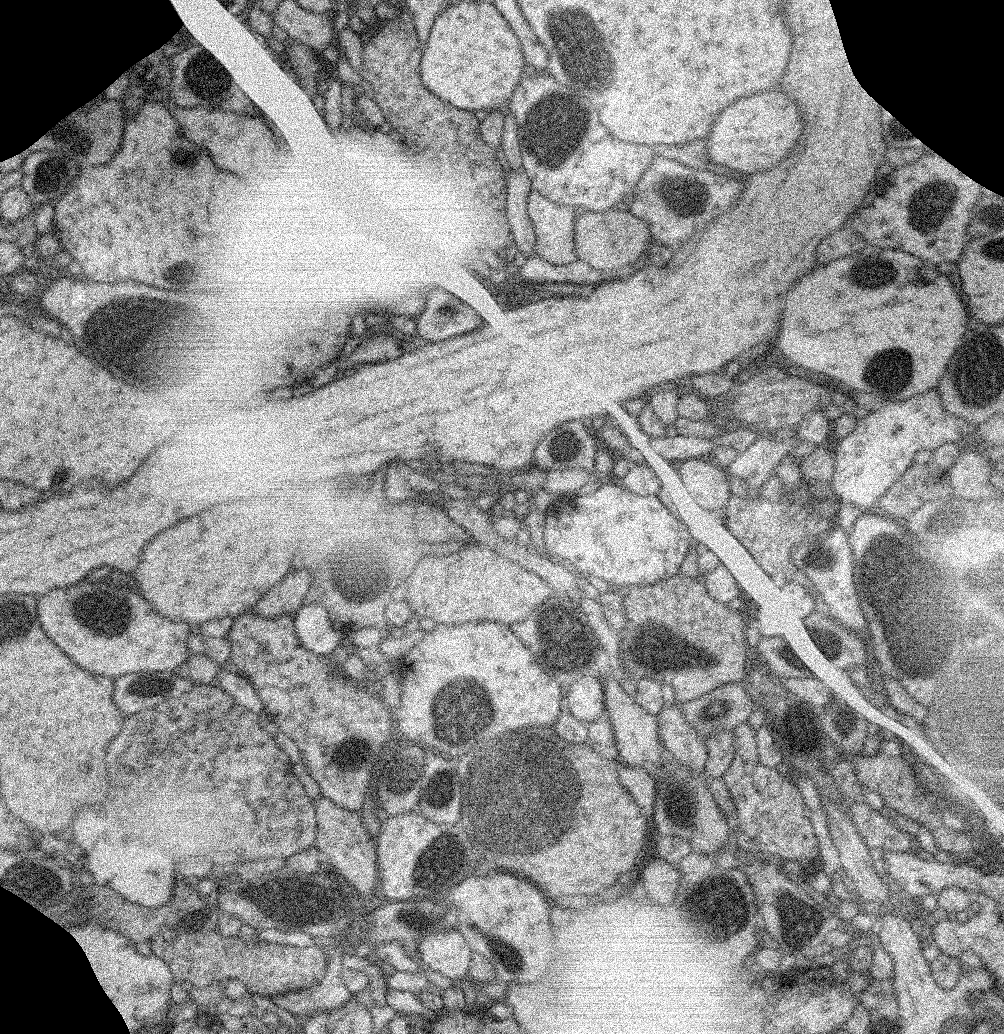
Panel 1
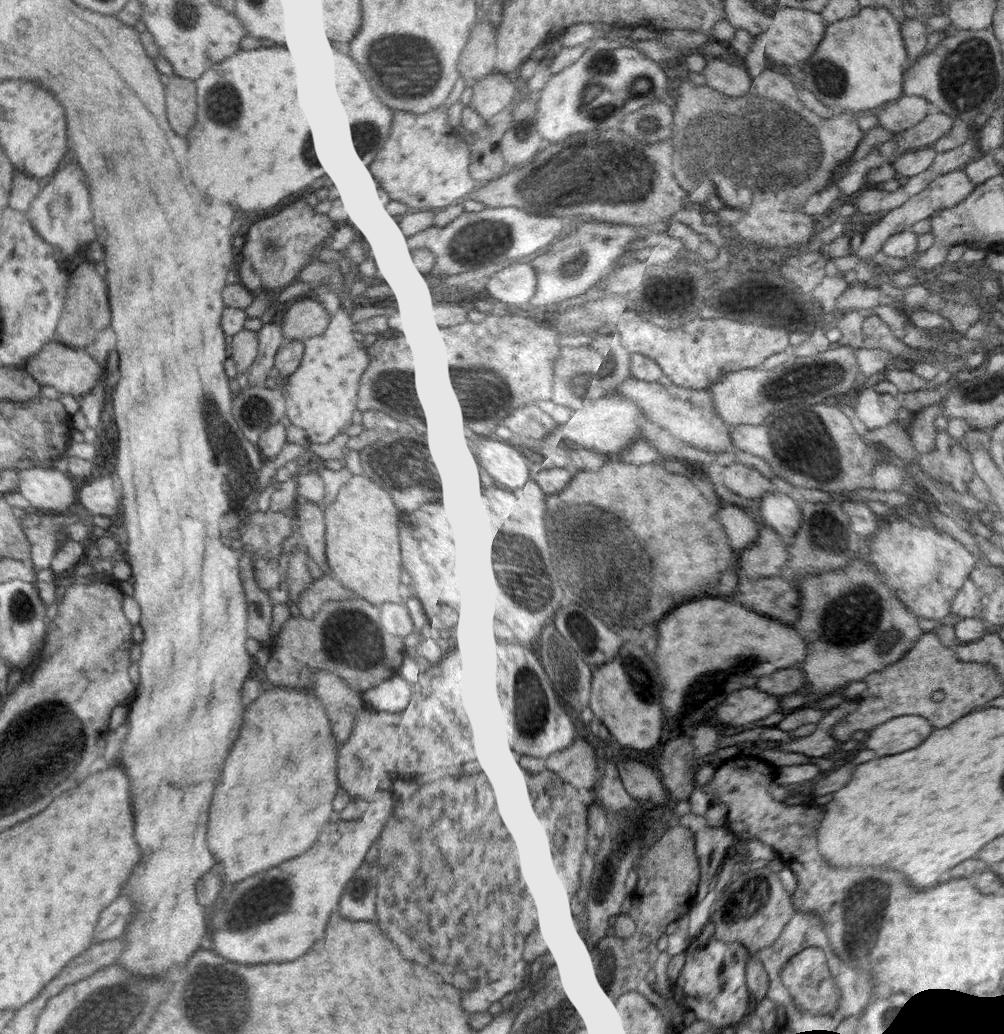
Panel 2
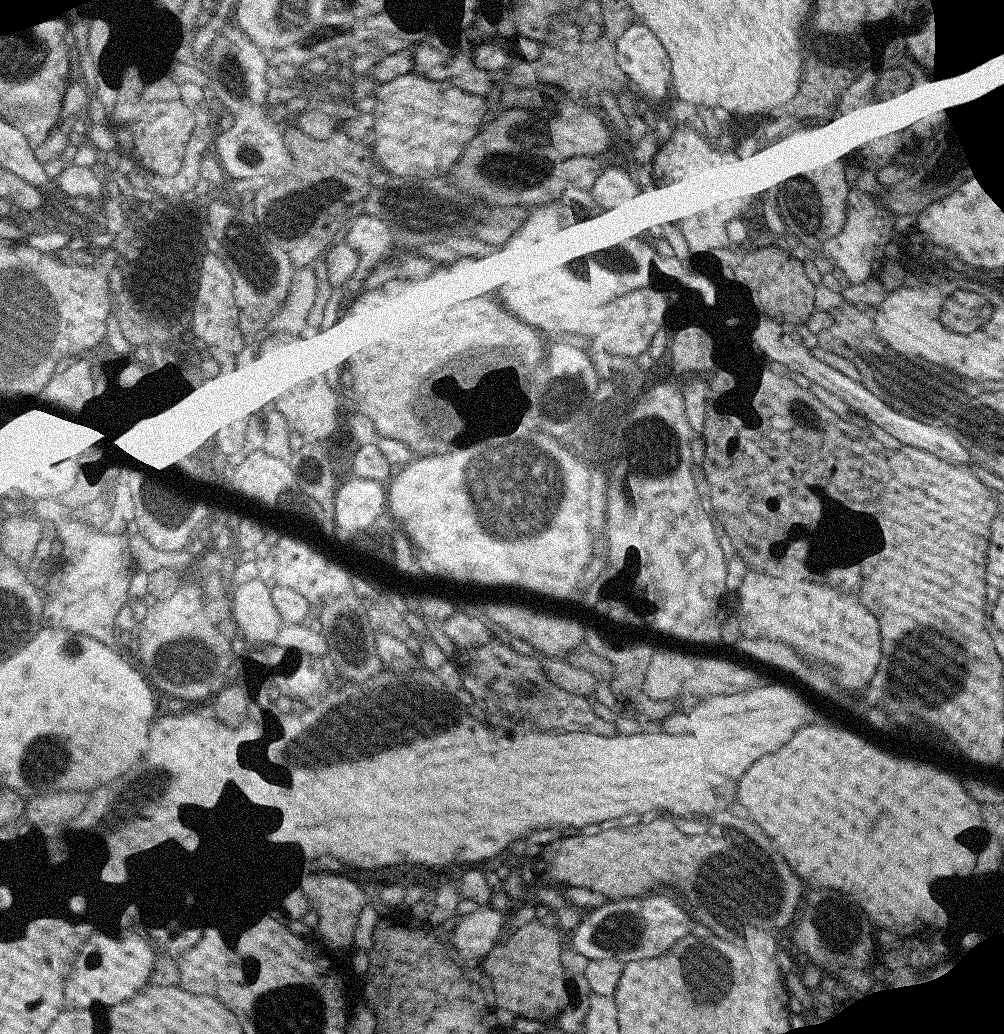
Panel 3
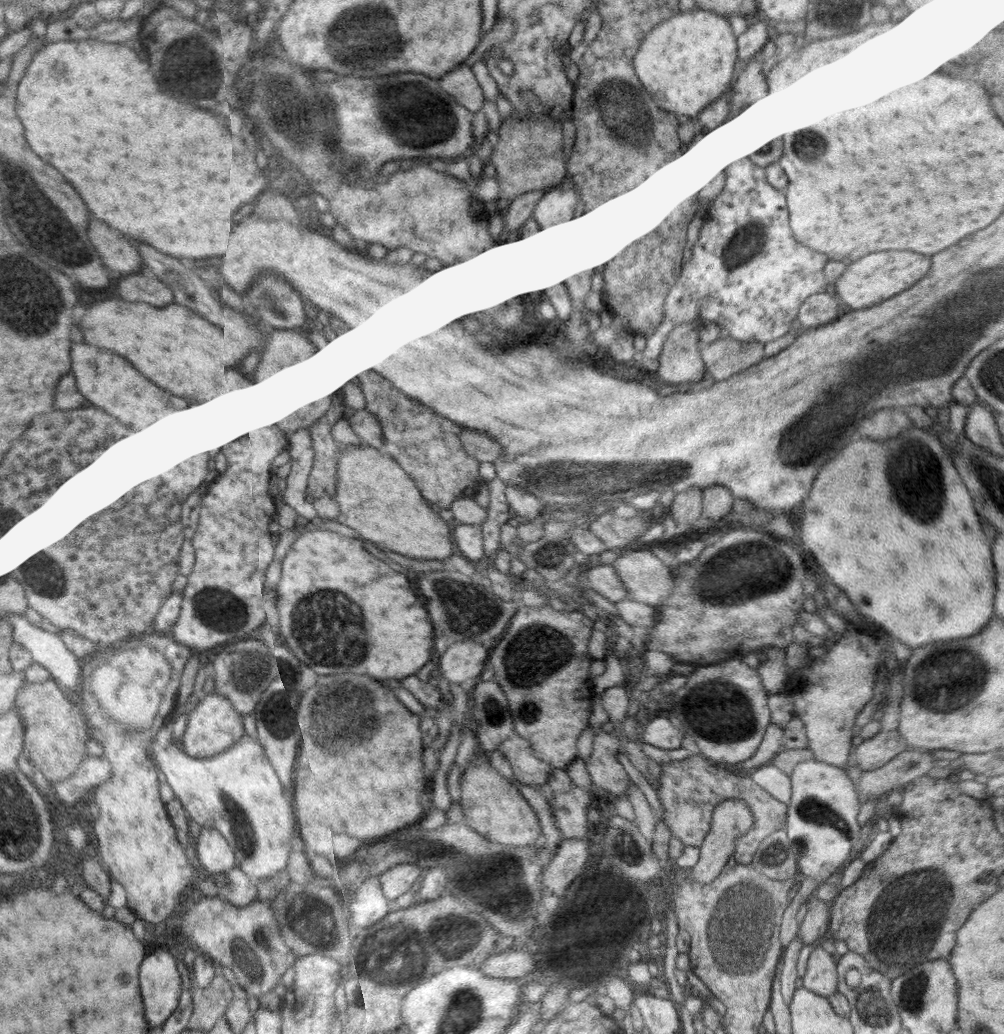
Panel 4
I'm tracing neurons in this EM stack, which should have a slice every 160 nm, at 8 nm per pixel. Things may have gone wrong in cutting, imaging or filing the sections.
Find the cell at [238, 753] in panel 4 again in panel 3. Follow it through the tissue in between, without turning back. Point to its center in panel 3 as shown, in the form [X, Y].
[563, 280]

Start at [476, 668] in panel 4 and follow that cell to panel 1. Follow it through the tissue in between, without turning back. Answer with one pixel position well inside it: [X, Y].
[585, 698]

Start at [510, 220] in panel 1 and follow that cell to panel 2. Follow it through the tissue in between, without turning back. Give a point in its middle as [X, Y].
[10, 383]

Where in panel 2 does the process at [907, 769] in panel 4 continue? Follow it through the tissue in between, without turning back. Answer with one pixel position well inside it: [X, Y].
[477, 60]

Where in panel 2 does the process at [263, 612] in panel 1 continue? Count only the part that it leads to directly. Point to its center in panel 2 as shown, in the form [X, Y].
[341, 704]

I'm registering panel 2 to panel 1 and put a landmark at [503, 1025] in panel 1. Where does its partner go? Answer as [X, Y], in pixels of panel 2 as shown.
[859, 683]

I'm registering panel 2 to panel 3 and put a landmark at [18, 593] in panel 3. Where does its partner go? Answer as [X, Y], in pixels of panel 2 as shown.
[429, 102]

